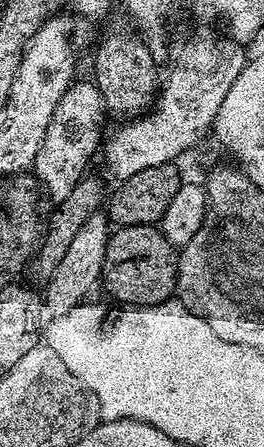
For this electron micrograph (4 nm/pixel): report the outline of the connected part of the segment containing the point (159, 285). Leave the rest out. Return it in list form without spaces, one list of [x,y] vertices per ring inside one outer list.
[[[151,224],[118,227],[110,235],[105,259],[111,268],[113,264],[109,288],[118,299],[116,301],[127,304],[162,304],[164,300],[174,299],[178,295],[181,275],[179,248],[164,236],[160,227]]]

